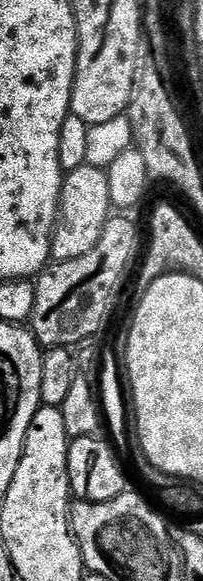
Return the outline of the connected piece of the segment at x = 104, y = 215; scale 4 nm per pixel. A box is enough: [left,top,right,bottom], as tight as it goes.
[51,164,112,261]

